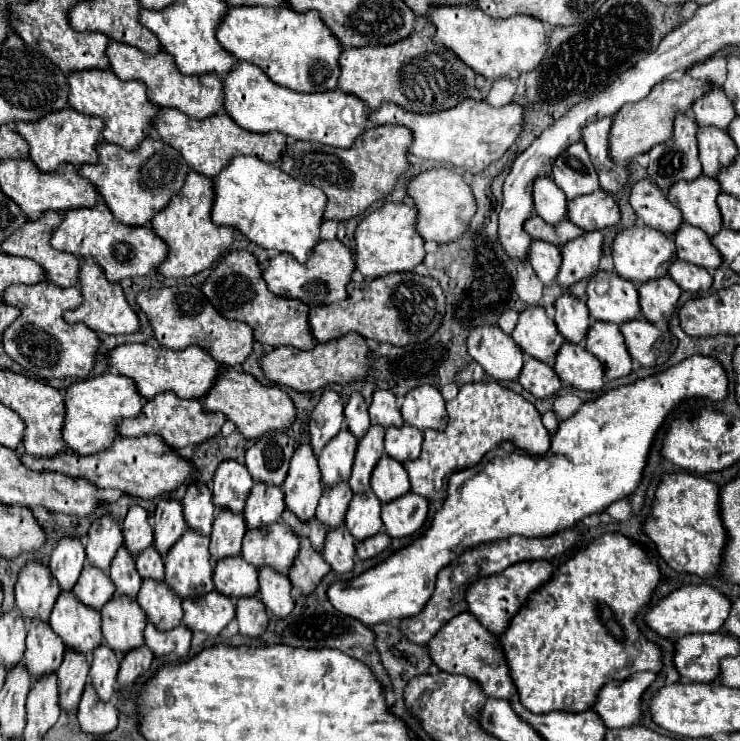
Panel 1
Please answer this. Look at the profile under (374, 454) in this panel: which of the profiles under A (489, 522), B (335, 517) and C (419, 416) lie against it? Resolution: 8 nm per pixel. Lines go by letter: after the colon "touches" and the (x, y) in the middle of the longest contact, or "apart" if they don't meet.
A: apart
B: touches (350, 489)
C: apart

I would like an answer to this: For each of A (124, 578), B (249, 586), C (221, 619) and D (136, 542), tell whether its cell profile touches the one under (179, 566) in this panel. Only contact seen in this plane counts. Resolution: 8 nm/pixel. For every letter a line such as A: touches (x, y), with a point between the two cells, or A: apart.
A: apart
B: touches (212, 578)
C: touches (200, 595)
D: apart

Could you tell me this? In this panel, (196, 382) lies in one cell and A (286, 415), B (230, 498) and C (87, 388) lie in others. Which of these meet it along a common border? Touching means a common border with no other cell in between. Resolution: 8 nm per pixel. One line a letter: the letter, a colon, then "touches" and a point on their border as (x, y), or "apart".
A: touches (214, 382)
B: apart
C: touches (131, 379)

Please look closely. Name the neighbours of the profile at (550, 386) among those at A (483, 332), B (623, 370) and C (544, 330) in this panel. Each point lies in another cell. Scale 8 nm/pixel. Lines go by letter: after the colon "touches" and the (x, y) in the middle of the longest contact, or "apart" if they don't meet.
A: touches (521, 369)
B: apart
C: touches (539, 360)

